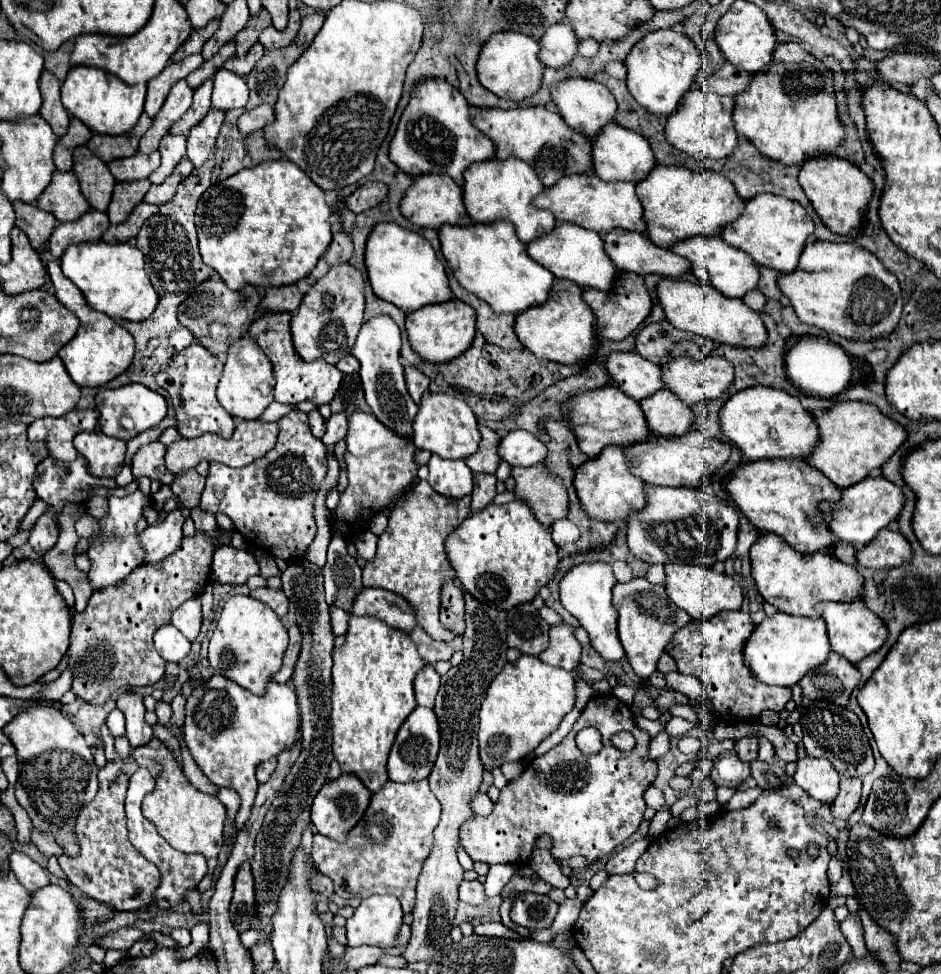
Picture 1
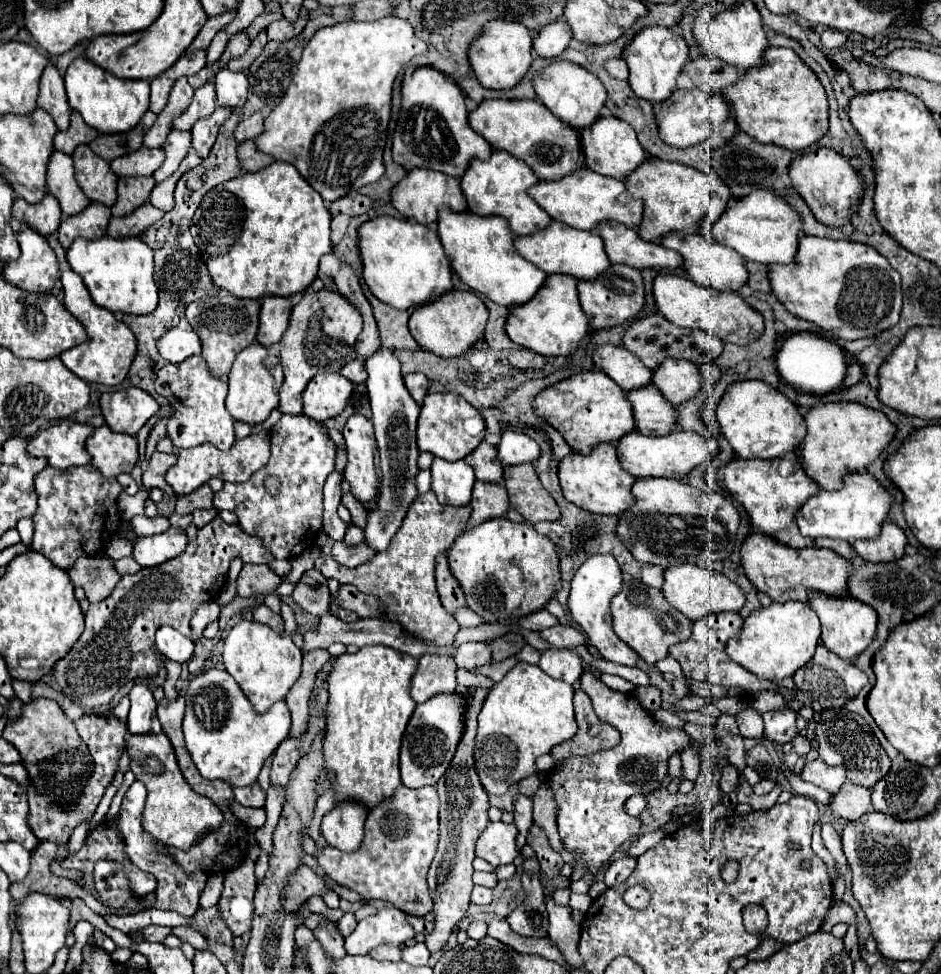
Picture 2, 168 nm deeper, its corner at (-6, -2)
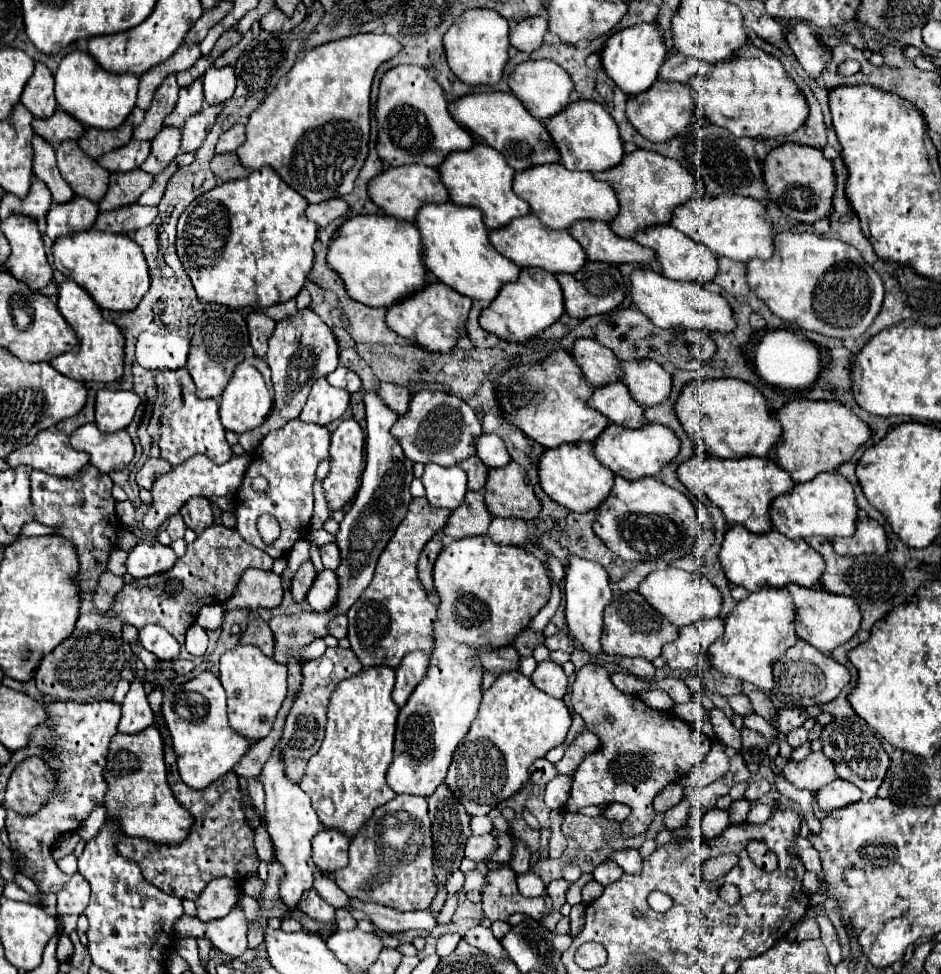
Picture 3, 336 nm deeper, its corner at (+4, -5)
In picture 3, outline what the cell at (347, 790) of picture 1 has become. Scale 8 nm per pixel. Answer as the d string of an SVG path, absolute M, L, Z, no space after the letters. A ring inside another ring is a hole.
M322 829L312 839L312 859L320 873L332 875L348 865L348 843L350 839L340 831Z

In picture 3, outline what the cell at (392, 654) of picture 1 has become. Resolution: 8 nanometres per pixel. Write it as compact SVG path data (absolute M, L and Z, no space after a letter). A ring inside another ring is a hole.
M364 667L352 679L340 681L330 697L324 743L310 759L306 775L300 781L324 829L340 829L344 835L354 837L376 807L396 797L386 783L386 769L394 759L394 729L398 715L398 707L392 701L392 689L394 669Z

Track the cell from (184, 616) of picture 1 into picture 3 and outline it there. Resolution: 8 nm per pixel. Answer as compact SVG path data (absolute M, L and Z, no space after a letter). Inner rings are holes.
M206 605L206 607L202 607L200 613L198 613L198 619L196 619L196 623L202 629L206 629L206 631L220 629L222 621L224 621L224 609L222 609L222 605Z

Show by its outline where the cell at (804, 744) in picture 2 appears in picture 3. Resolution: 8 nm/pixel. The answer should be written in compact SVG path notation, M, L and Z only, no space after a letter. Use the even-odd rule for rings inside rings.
M804 727L794 729L794 731L788 733L788 743L790 743L792 747L800 747L802 743L806 743L806 739L808 739L808 731L806 731Z

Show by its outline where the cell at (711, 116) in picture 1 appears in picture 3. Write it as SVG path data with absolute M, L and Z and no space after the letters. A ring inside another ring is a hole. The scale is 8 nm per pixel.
M658 79L648 91L642 91L636 97L628 97L628 103L626 103L626 117L632 123L632 127L636 127L636 131L642 137L654 143L668 141L678 133L682 133L686 125L692 121L692 115L694 115L694 99L692 99L690 87L682 83L662 81L662 79Z

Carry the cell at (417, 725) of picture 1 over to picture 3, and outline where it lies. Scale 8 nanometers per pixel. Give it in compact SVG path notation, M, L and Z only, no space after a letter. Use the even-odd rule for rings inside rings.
M488 535L466 537L452 541L438 555L434 563L434 587L440 597L438 619L434 623L434 647L428 667L428 675L416 685L408 703L398 713L396 741L394 741L394 761L388 769L386 781L394 793L430 797L436 787L444 781L446 771L452 761L452 753L470 729L482 701L482 667L476 663L476 653L460 653L460 645L470 649L492 649L510 645L516 635L526 629L532 617L550 599L550 579L540 559L532 557L522 547L496 545Z

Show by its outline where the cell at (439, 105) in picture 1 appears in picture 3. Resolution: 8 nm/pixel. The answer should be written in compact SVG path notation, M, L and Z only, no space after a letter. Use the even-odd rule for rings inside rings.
M398 65L380 79L380 93L376 101L378 121L378 155L386 165L424 163L438 167L448 153L466 151L474 145L472 135L458 125L448 113L448 103L442 87L418 65Z

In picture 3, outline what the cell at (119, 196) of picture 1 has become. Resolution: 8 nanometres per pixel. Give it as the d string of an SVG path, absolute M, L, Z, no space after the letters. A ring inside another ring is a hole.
M142 169L126 171L126 173L112 173L108 193L98 203L100 211L112 211L130 203L136 203L138 197L154 183L154 177L144 173Z

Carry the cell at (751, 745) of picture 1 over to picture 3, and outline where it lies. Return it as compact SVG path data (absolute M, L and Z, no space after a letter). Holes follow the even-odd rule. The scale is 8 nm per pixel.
M782 709L782 711L778 711L778 719L776 719L774 727L782 733L790 733L792 729L802 727L808 717L810 715L806 709Z

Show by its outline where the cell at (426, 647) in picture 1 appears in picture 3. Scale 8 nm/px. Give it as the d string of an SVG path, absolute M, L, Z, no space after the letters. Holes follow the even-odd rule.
M510 645L494 651L480 651L478 659L482 661L484 671L492 671L496 675L504 671L516 671L520 667L520 655Z

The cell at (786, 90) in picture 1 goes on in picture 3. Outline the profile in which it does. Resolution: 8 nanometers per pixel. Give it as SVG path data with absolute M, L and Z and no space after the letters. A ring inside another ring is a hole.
M746 45L738 51L736 59L728 59L728 63L718 63L712 67L712 71L705 77L701 78L695 75L688 81L692 98L694 99L695 108L694 116L698 121L705 119L712 125L726 127L732 131L736 137L776 137L782 133L792 133L800 129L806 119L808 119L808 105L800 89L794 85L794 81L786 75L782 63L768 55L766 51Z

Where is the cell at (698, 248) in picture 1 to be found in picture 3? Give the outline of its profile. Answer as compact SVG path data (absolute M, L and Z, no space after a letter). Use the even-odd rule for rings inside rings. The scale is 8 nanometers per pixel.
M668 225L668 227L648 227L648 231L636 231L636 235L632 239L636 243L640 243L642 247L654 249L656 259L662 267L662 275L668 277L668 279L708 283L718 273L718 257L712 251L708 251L704 245L688 239L684 233L680 233L672 225Z

